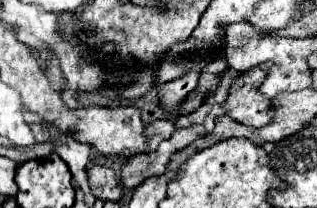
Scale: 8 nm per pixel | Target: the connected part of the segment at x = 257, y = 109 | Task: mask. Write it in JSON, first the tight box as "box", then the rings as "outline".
{"box":[227,64,271,128],"outline":[[[259,64],[245,74],[241,72],[233,80],[227,96],[227,114],[235,122],[245,124],[249,128],[261,128],[269,124],[271,100],[267,96],[261,96],[261,92],[257,92],[257,88],[267,76],[267,68],[269,64]]]}

